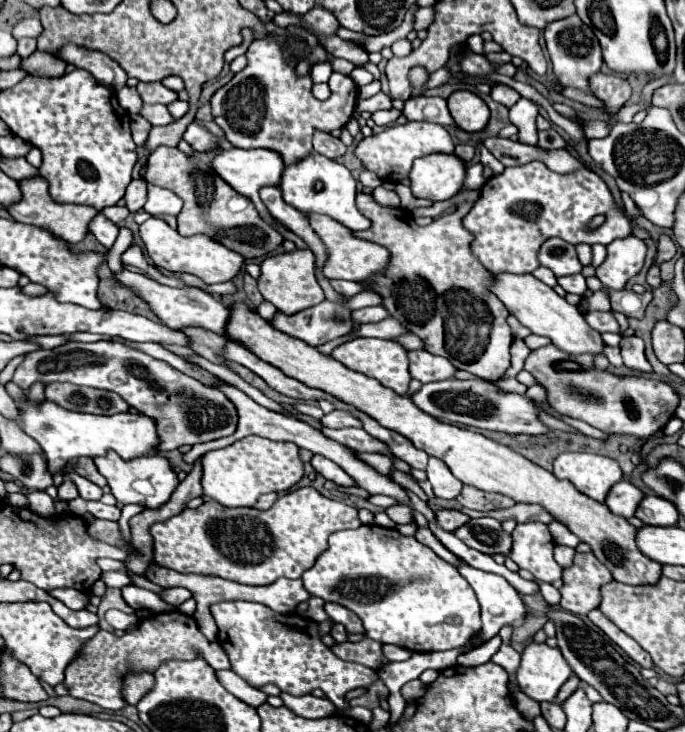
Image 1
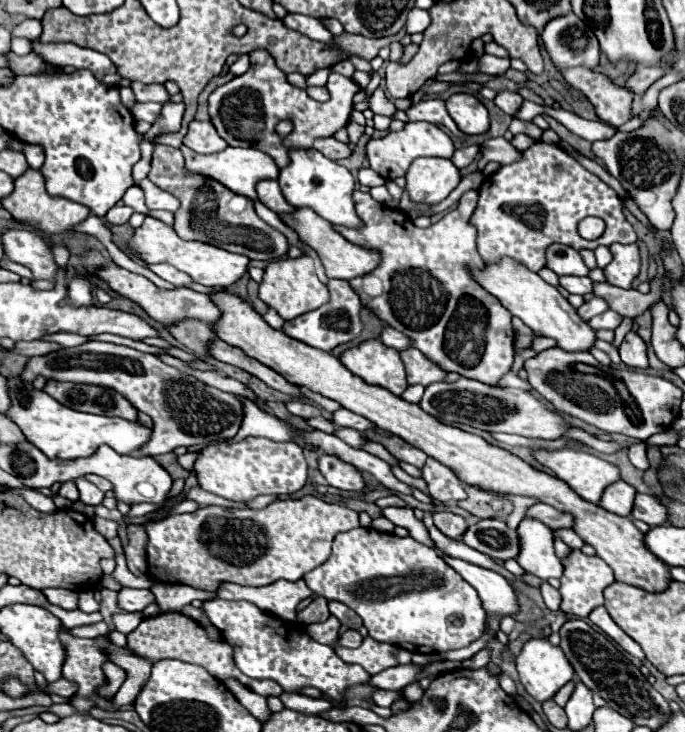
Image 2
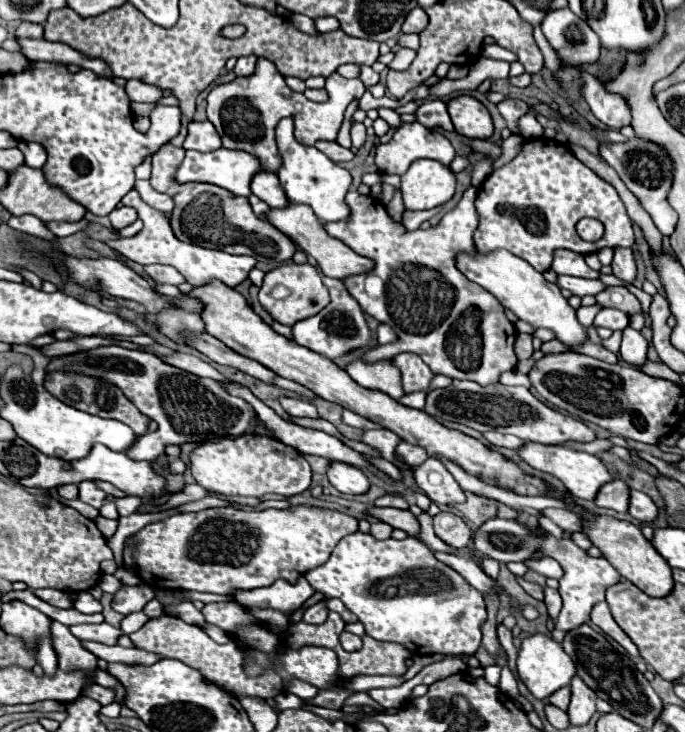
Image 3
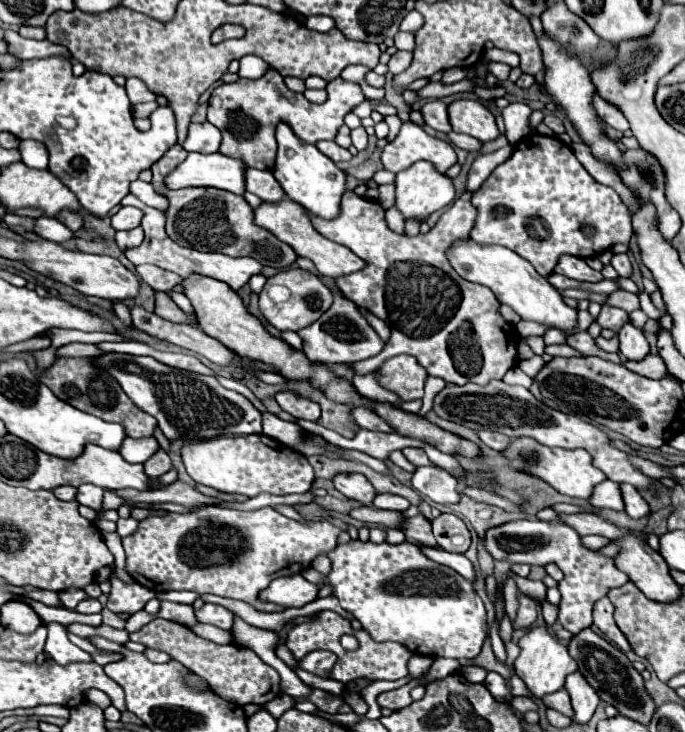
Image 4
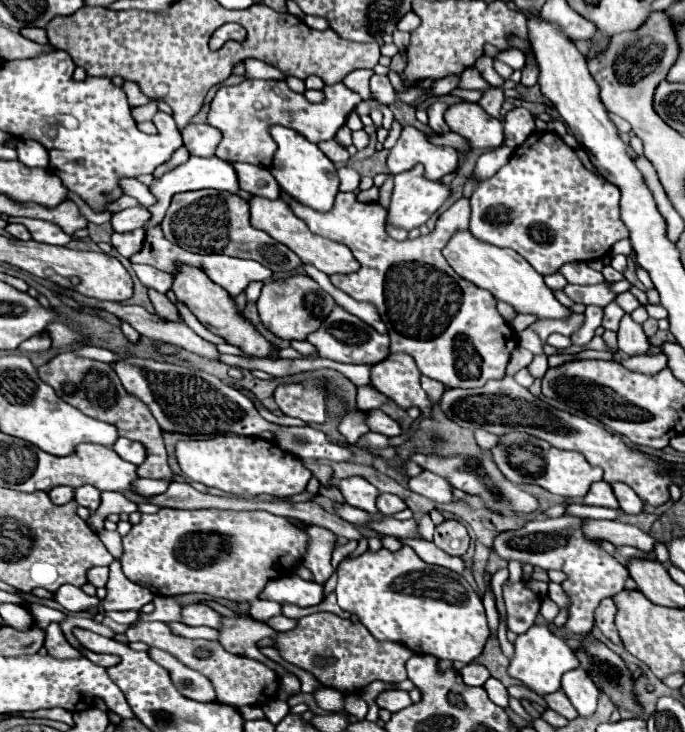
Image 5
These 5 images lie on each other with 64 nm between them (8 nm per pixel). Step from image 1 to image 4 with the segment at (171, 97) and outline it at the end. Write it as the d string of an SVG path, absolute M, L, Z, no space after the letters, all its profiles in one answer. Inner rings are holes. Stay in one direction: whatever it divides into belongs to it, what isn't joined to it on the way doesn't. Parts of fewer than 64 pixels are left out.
M128 78L126 80L126 92L132 104L140 104L140 102L152 102L156 100L156 94L148 90L148 86L140 80L140 78Z

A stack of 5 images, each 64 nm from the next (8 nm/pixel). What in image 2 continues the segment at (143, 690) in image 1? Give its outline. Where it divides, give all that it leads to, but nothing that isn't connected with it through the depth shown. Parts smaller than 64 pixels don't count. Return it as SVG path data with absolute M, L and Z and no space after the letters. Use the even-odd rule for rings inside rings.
M108 646L106 652L114 664L118 664L120 668L126 670L126 680L120 686L120 690L116 692L116 710L118 710L122 706L134 704L134 700L136 700L138 692L144 688L150 672L146 670L146 660L142 656L132 654L130 650L124 650L118 646Z

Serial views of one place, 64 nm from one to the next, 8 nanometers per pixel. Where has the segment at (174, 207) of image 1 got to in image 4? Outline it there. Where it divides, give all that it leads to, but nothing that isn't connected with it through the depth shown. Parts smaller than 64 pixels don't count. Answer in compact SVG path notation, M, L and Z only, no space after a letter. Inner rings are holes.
M134 180L132 184L130 184L130 192L134 194L134 196L138 196L144 204L148 204L148 206L152 206L152 208L158 208L158 210L162 210L162 212L166 212L168 210L168 198L166 196L162 196L162 194L158 194L154 188L152 188L152 184L150 182L142 182L142 180Z

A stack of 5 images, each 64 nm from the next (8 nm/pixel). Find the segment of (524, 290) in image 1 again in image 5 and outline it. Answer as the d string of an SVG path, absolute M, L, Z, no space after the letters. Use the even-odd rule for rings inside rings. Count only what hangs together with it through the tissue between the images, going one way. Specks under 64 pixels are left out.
M458 232L458 236L450 238L442 254L464 280L490 290L496 300L514 306L518 314L532 314L536 318L552 318L552 320L566 320L572 316L572 310L562 306L556 300L554 292L544 284L544 278L514 250L480 242L470 232Z

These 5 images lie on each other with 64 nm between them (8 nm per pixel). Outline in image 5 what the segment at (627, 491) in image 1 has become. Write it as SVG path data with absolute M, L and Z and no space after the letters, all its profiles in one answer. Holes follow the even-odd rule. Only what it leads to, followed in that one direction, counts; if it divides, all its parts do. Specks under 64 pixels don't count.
M600 480L596 484L592 484L588 496L584 496L582 504L590 504L590 506L604 506L604 508L620 508L614 496L614 490L608 482Z

